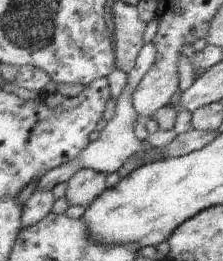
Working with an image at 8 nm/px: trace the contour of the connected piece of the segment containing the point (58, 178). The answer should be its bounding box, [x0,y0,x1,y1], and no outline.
[34,42,157,192]

